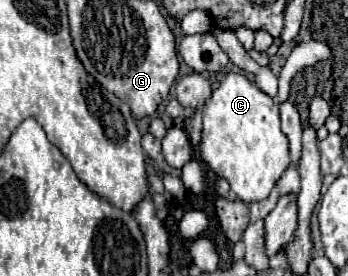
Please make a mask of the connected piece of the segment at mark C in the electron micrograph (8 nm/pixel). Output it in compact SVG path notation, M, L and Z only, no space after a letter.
M228 72L202 110L204 128L200 156L218 176L226 178L236 198L246 204L268 198L276 180L290 166L288 138L280 130L278 104L246 76Z

